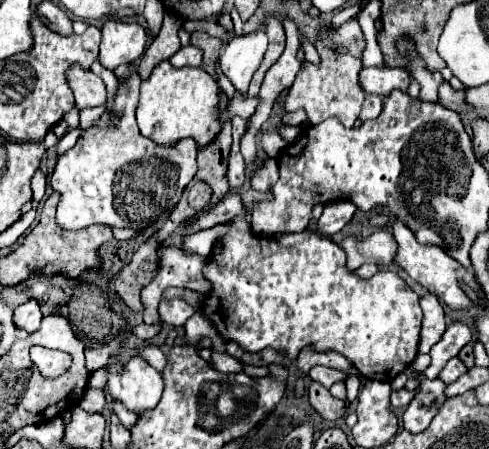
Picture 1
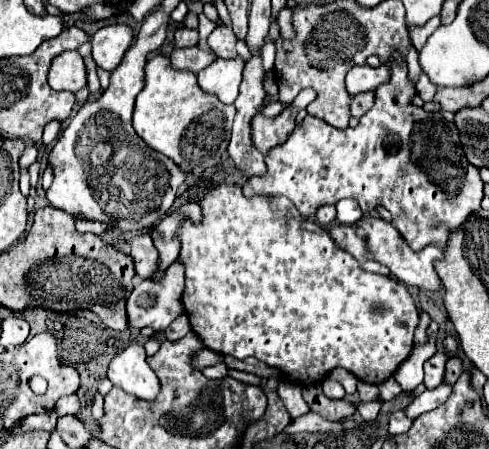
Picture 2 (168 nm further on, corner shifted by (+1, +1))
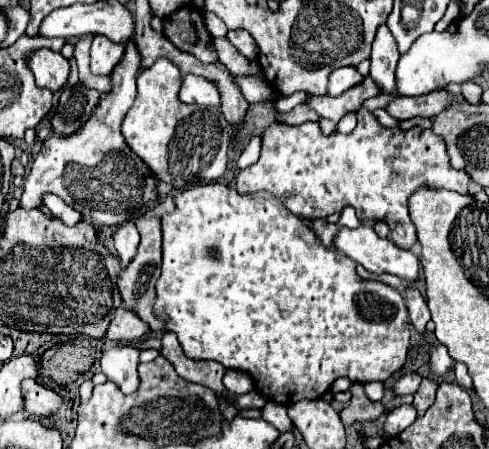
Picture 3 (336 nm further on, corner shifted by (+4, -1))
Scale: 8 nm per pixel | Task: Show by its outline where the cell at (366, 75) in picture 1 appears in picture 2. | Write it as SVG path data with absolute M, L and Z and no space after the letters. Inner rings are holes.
M357 65L357 67L349 69L345 83L347 83L347 91L351 95L359 95L359 93L375 91L375 87L383 85L383 81L387 81L387 77L391 77L387 65L381 65L377 69L369 67L369 65Z

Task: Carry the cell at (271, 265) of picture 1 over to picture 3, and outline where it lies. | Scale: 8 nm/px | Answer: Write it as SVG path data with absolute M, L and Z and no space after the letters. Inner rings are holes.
M208 183L200 187L192 187L180 195L174 197L174 211L162 215L162 273L156 281L156 303L154 303L154 315L156 319L164 321L164 333L174 331L184 355L196 361L218 361L226 369L238 369L252 377L256 391L260 391L266 399L292 405L292 401L300 399L320 399L330 385L338 377L348 377L354 383L366 383L366 381L386 381L392 373L400 371L408 357L410 347L410 323L408 323L408 309L404 305L402 295L392 289L390 285L384 285L380 281L366 281L356 273L356 263L348 259L346 255L340 255L320 243L320 239L314 235L314 231L296 215L292 215L280 199L274 195L260 191L250 195L240 195L236 189L224 185L224 183Z

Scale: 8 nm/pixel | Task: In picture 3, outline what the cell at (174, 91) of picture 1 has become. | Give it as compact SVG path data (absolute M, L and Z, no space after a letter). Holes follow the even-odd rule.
M158 59L152 67L144 69L138 79L138 95L134 105L128 109L124 121L122 121L122 135L128 143L128 147L148 165L152 173L156 173L156 179L162 183L168 183L176 189L188 189L198 183L210 183L224 175L226 171L226 151L230 143L228 123L220 111L220 107L200 107L200 105L186 105L178 99L180 89L180 71L176 65L172 65L168 59Z

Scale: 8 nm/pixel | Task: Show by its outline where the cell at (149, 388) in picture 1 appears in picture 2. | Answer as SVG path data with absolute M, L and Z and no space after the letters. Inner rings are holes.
M143 345L125 347L109 365L109 381L129 395L153 401L159 395L159 379L147 365L145 357Z

